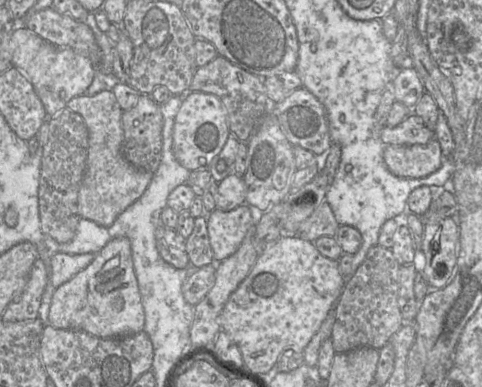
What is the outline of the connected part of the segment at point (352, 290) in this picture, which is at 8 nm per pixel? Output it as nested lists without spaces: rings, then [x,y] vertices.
[[[379,244],[372,247],[364,262],[346,283],[338,300],[331,340],[335,353],[346,353],[361,347],[378,351],[403,325],[398,305],[399,268],[392,250]]]

